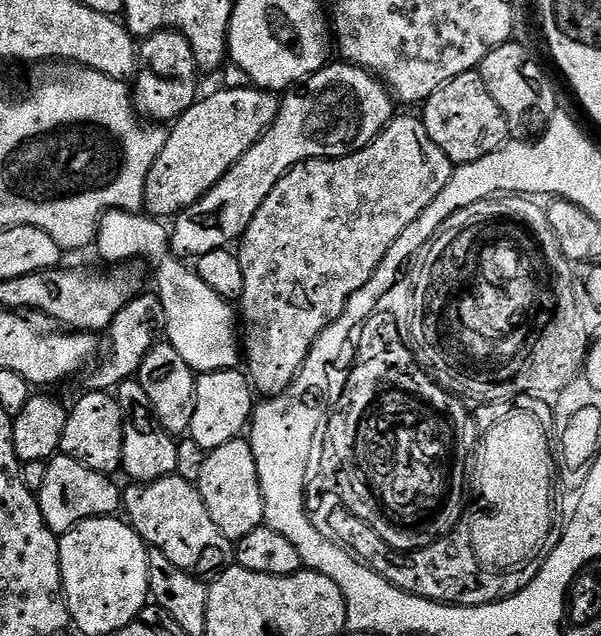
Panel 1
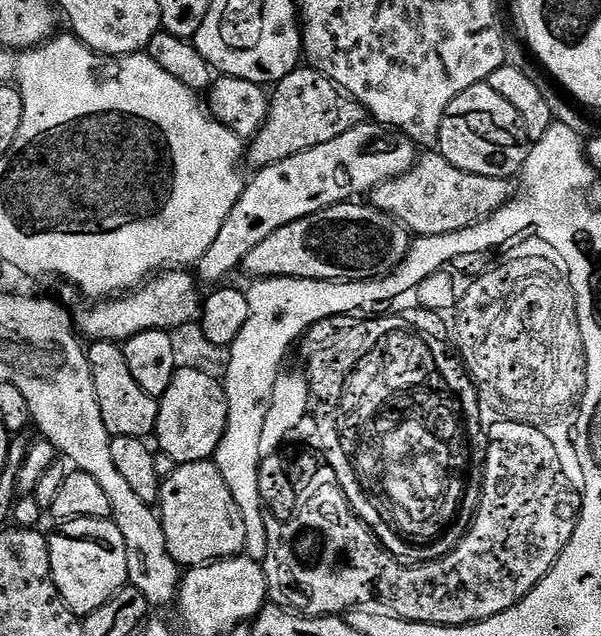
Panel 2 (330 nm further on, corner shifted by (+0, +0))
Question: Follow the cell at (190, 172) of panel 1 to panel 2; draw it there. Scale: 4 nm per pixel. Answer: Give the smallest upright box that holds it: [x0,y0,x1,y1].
[247,66,365,170]

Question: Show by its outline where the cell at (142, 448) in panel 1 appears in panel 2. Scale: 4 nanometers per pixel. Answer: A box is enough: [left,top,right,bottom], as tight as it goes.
[86,340,160,440]

